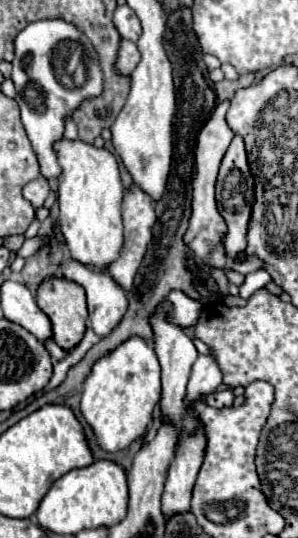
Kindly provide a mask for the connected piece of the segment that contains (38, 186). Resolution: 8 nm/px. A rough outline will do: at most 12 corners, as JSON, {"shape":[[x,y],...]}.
{"shape":[[45,177],[31,181],[23,189],[25,197],[35,209],[43,207],[49,185]]}

